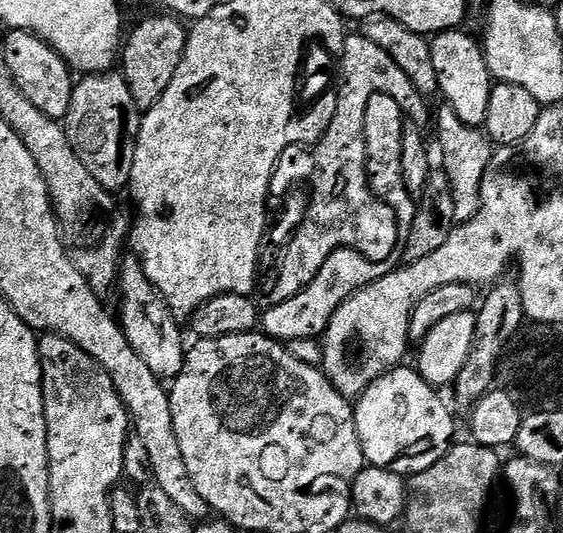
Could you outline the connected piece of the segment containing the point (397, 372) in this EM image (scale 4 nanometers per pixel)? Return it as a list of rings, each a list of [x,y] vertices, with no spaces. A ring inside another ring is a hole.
[[[404,364],[381,376],[373,384],[369,384],[367,391],[359,395],[354,403],[355,427],[361,440],[364,459],[372,466],[392,470],[404,476],[420,474],[425,472],[425,468],[437,464],[437,460],[445,457],[451,449],[453,445],[451,437],[455,434],[455,422],[451,419],[451,410],[439,399],[440,391],[430,386],[419,375],[418,369],[411,367],[410,370],[409,366]]]

